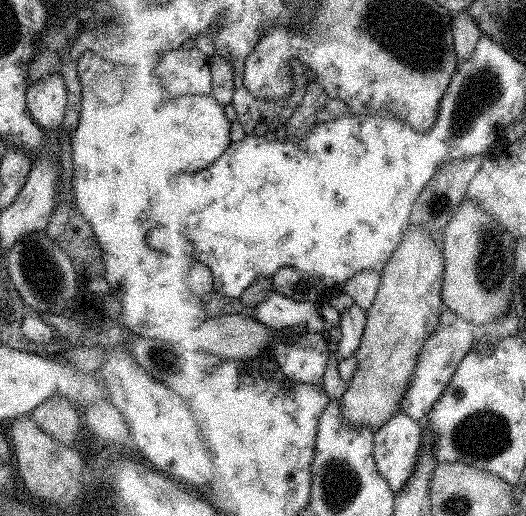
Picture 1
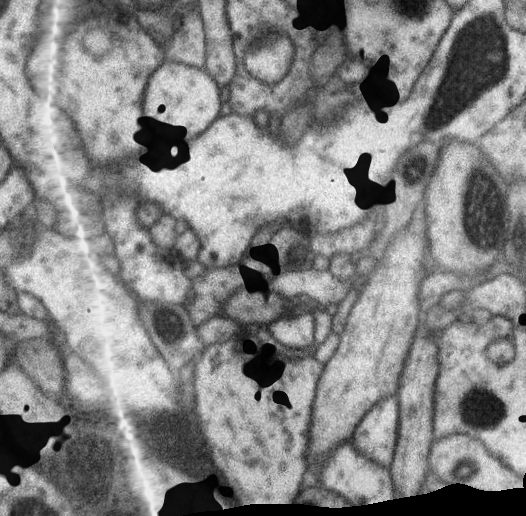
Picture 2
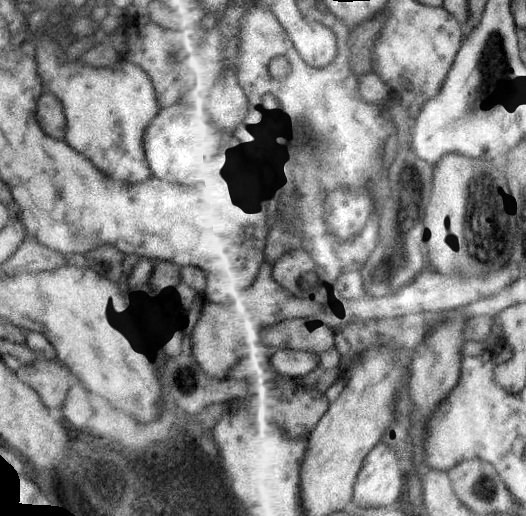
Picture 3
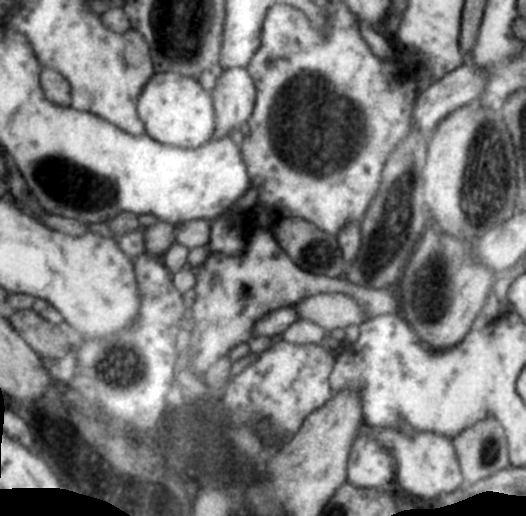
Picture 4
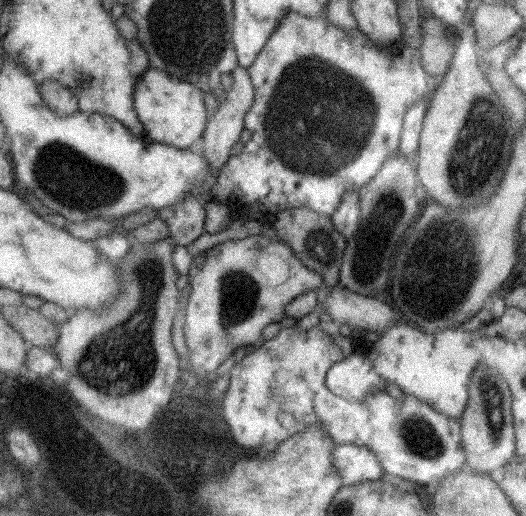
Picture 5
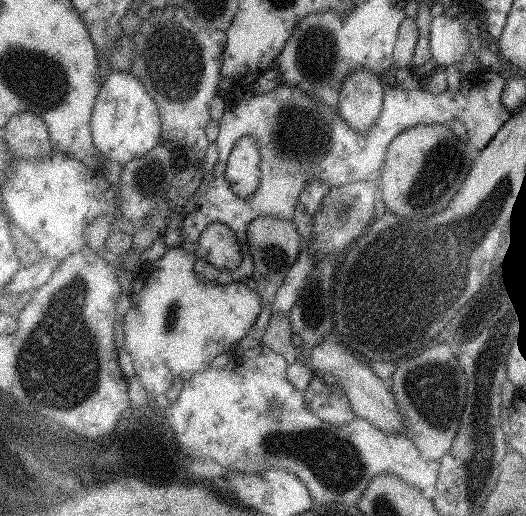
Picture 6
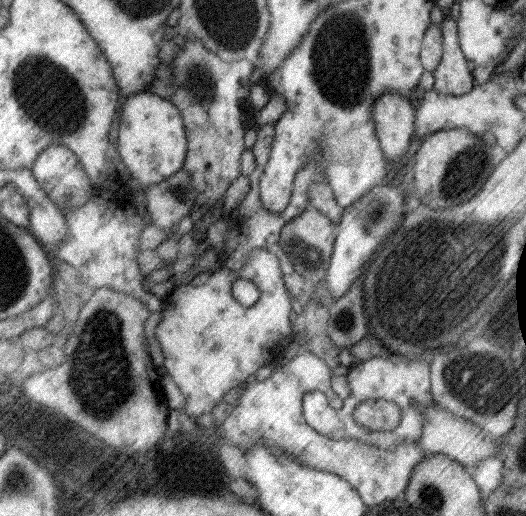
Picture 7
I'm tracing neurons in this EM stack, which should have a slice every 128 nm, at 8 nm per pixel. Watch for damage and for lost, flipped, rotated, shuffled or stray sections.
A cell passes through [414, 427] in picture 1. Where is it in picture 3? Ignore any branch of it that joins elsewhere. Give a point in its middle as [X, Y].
[379, 485]

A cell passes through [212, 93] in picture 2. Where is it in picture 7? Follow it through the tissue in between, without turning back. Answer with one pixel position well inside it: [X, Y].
[153, 142]

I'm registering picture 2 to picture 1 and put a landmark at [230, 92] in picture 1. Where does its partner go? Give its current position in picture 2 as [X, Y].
[224, 61]

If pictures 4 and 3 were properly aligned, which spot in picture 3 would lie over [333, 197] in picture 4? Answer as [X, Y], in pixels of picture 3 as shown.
[330, 222]

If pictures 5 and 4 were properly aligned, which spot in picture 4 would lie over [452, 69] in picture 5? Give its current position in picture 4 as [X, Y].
[454, 75]

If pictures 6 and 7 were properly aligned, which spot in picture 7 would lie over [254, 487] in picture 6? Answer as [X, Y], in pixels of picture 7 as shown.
[307, 496]

